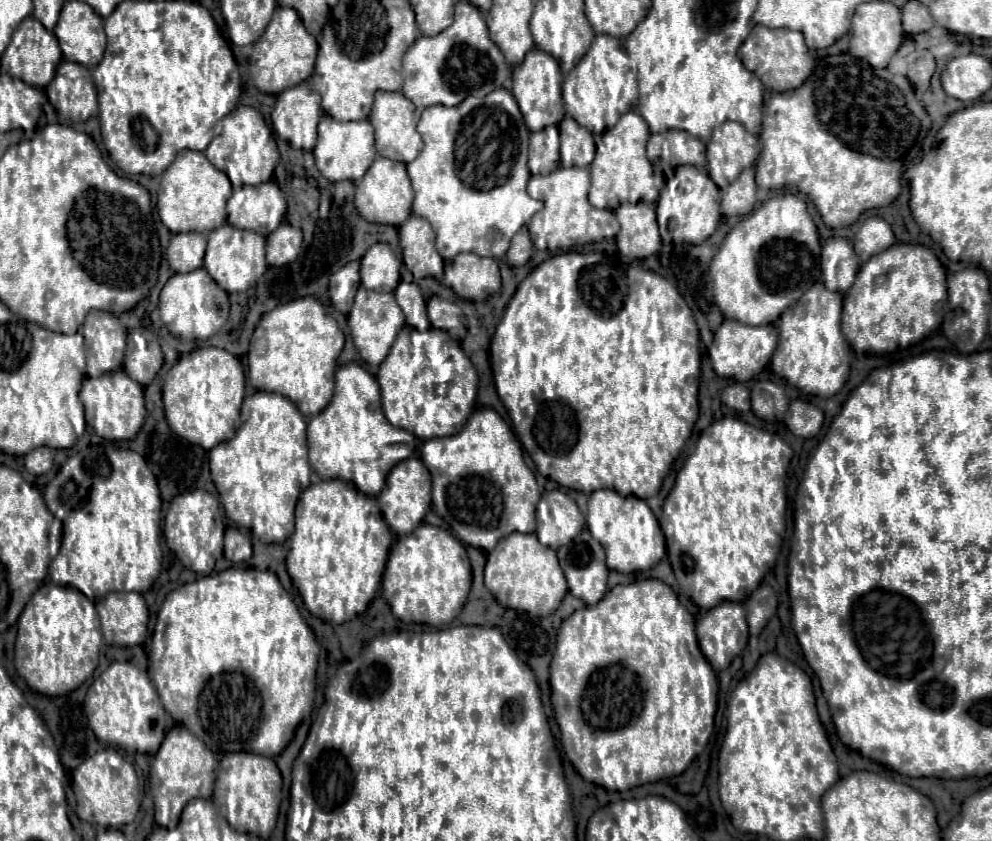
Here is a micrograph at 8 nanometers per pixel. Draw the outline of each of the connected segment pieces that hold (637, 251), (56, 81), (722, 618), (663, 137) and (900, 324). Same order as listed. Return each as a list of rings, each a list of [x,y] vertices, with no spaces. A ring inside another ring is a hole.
[[[639,201],[635,205],[621,205],[615,215],[621,225],[621,231],[615,237],[621,255],[629,259],[645,259],[661,249],[655,207]]]
[[[61,61],[45,93],[63,121],[81,123],[97,115],[97,91],[85,65]]]
[[[725,601],[713,609],[705,612],[696,621],[696,635],[699,639],[699,647],[705,655],[705,659],[713,665],[715,671],[727,669],[731,665],[731,661],[743,651],[745,641],[749,638],[748,625],[746,622],[746,614],[743,607],[739,603],[733,601]]]
[[[670,129],[651,133],[650,136],[647,143],[647,157],[655,167],[663,167],[665,169],[663,173],[671,175],[673,167],[683,163],[695,163],[697,167],[705,165],[705,145],[699,139],[687,135],[687,132]],[[685,143],[689,143],[689,147],[685,147]]]
[[[895,243],[861,265],[853,287],[844,296],[841,329],[855,351],[899,356],[899,350],[907,349],[940,327],[945,309],[949,309],[946,270],[941,267],[935,253],[923,245]]]

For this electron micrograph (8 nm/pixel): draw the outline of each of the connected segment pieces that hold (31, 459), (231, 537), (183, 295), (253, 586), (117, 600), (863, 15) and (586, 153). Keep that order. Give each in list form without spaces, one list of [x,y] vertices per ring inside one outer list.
[[[33,449],[31,453],[27,453],[25,457],[25,469],[31,475],[43,475],[53,467],[53,449]]]
[[[237,527],[225,531],[225,559],[233,563],[243,563],[251,557],[251,541]]]
[[[201,267],[191,273],[175,273],[161,291],[159,313],[167,329],[181,339],[209,339],[215,335],[229,315],[229,297],[227,293],[209,277]]]
[[[229,567],[221,573],[199,577],[193,583],[185,583],[179,589],[171,591],[166,597],[163,607],[157,613],[152,647],[148,652],[148,676],[157,687],[157,693],[161,697],[161,703],[163,703],[165,711],[177,723],[189,727],[189,731],[193,735],[201,737],[201,741],[205,741],[205,745],[209,745],[209,749],[213,753],[253,751],[253,753],[259,753],[259,755],[265,755],[265,757],[277,757],[287,747],[287,743],[293,739],[295,729],[301,723],[305,709],[313,701],[317,657],[319,657],[319,643],[315,641],[313,631],[303,621],[303,617],[301,617],[297,605],[293,603],[293,599],[289,597],[289,593],[281,587],[277,575],[271,573],[271,571],[259,571],[259,569],[253,569],[253,567]]]
[[[115,591],[97,601],[103,639],[107,645],[141,645],[147,635],[149,611],[139,593]]]
[[[869,1],[861,3],[855,9],[853,21],[851,21],[851,31],[849,31],[851,43],[849,43],[849,53],[855,57],[861,57],[869,61],[875,69],[887,67],[889,59],[895,55],[903,41],[903,29],[901,29],[901,11],[889,1]]]
[[[571,117],[559,123],[561,135],[561,165],[563,167],[587,167],[595,157],[595,143],[591,133],[577,125]]]

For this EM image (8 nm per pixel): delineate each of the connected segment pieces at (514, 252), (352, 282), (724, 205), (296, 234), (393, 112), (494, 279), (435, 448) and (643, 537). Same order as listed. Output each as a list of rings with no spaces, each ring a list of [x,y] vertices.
[[[521,227],[515,233],[515,237],[511,241],[511,247],[507,251],[509,265],[515,265],[515,267],[525,265],[529,261],[529,257],[531,257],[531,251],[533,251],[533,243],[529,239],[529,231],[527,231],[527,227]]]
[[[351,261],[341,267],[329,279],[329,297],[333,307],[343,315],[349,313],[353,305],[353,297],[359,289],[359,261]]]
[[[755,167],[743,169],[739,179],[725,189],[719,189],[721,194],[720,207],[723,215],[747,215],[755,205]]]
[[[283,223],[281,229],[275,229],[269,237],[267,237],[267,263],[271,267],[281,267],[287,263],[293,263],[299,255],[303,243],[303,235],[301,229]]]
[[[377,91],[375,93],[375,103],[369,115],[371,125],[375,127],[375,141],[377,141],[377,153],[381,157],[401,161],[401,163],[411,163],[419,151],[423,149],[421,135],[417,133],[417,109],[415,105],[403,95],[403,93],[389,93],[389,91]]]
[[[459,253],[453,263],[445,267],[443,283],[463,299],[481,301],[499,291],[501,277],[495,259]]]
[[[477,409],[465,423],[465,429],[453,437],[437,437],[423,443],[421,459],[425,467],[431,471],[433,481],[433,509],[439,517],[443,517],[457,539],[463,543],[493,551],[497,541],[513,531],[533,533],[535,531],[535,505],[541,497],[533,471],[523,461],[523,451],[519,441],[515,439],[511,427],[503,421],[499,413],[493,409]]]
[[[599,489],[589,497],[587,527],[601,541],[609,569],[623,573],[647,571],[665,558],[665,537],[649,505],[639,497],[621,497],[613,489]]]

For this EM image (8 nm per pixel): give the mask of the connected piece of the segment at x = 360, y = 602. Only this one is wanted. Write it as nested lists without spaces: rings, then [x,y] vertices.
[[[323,479],[309,485],[299,497],[287,571],[313,615],[327,623],[345,623],[363,613],[374,600],[391,541],[391,529],[381,517],[375,499],[355,489],[349,481]]]

